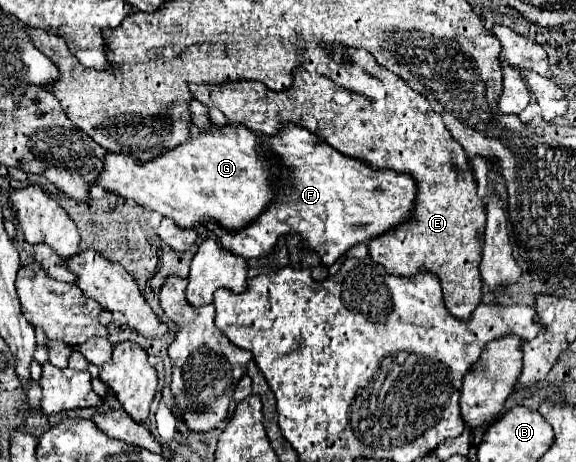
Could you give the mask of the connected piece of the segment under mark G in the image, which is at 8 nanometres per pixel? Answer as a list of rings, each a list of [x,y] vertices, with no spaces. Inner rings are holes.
[[[210,123],[208,131],[200,131],[198,135],[190,137],[182,145],[164,151],[156,159],[150,161],[138,161],[132,155],[124,153],[106,153],[104,155],[104,169],[96,177],[96,185],[104,187],[106,191],[112,191],[120,197],[128,197],[136,201],[144,209],[158,211],[164,217],[170,217],[176,221],[176,225],[192,225],[198,227],[200,221],[214,219],[226,229],[242,229],[252,219],[256,219],[262,209],[266,209],[274,199],[274,179],[276,165],[270,163],[266,155],[262,155],[260,137],[246,129],[244,125],[224,125],[216,127]]]

